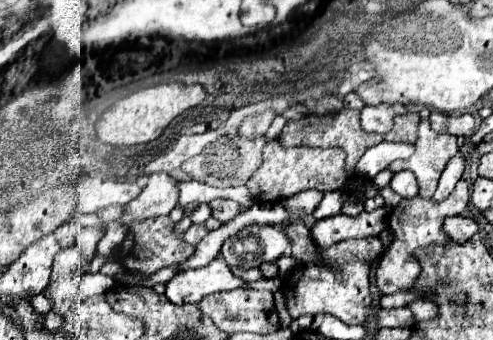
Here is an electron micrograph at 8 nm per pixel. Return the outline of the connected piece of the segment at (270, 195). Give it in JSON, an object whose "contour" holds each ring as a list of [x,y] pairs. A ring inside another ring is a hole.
{"contour":[[[278,139],[266,143],[262,151],[262,165],[250,177],[246,187],[250,189],[256,201],[282,201],[288,199],[304,189],[318,189],[318,191],[338,191],[352,187],[358,177],[350,177],[346,171],[344,151],[338,147],[328,149],[314,149],[314,147],[282,147]]]}

